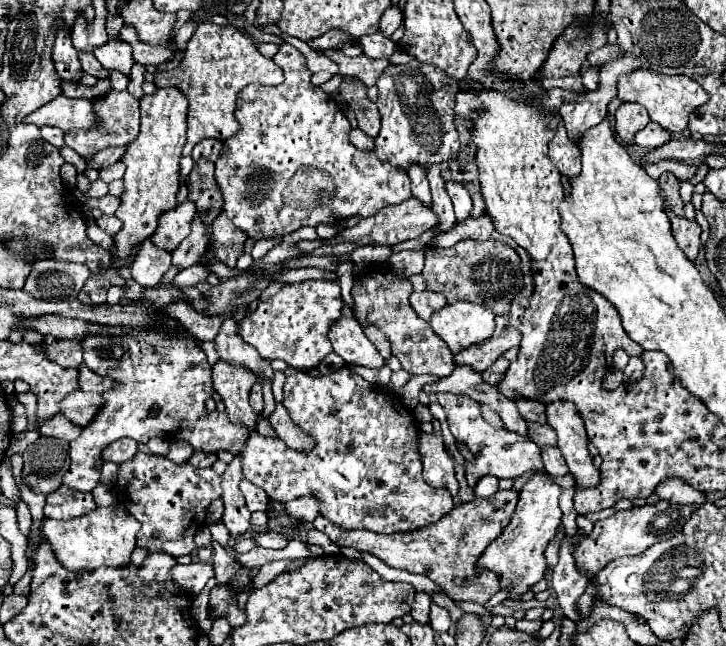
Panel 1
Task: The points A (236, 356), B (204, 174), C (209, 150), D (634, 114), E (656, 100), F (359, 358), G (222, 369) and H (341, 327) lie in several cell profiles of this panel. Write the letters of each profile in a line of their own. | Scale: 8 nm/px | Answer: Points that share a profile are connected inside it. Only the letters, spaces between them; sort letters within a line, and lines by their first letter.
A
B
C
D
E
F H
G

